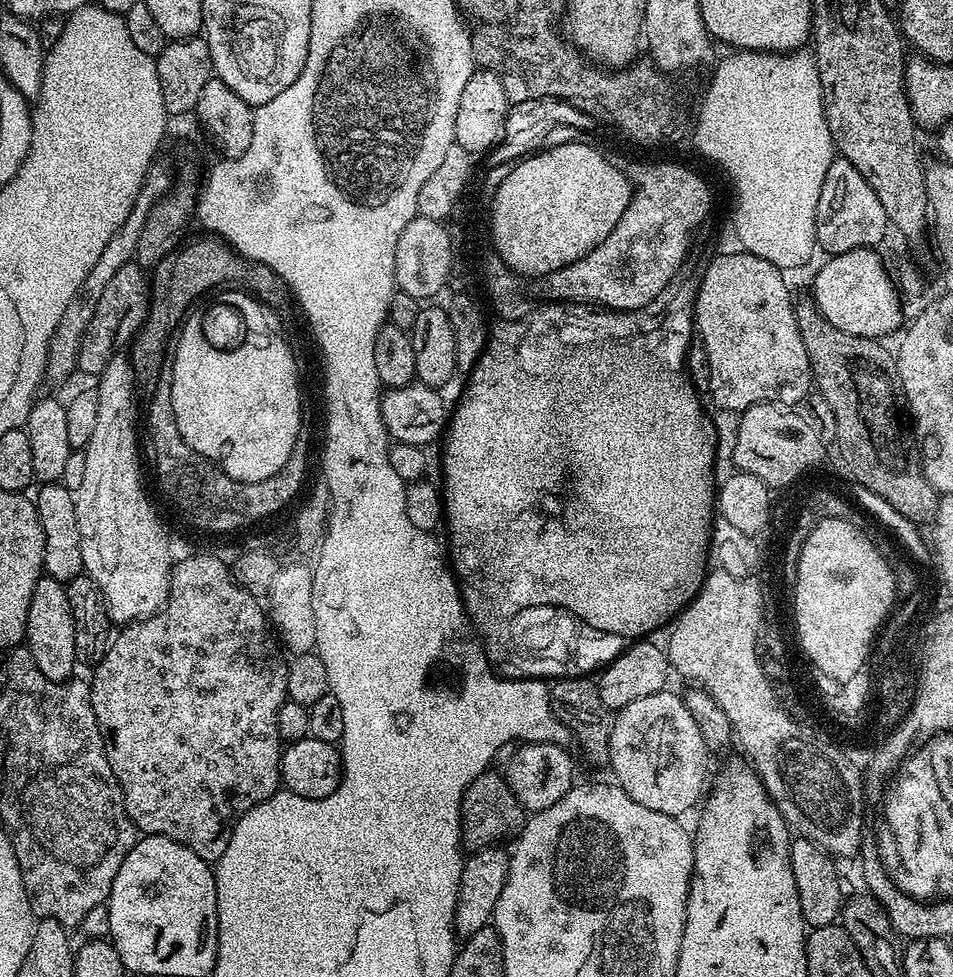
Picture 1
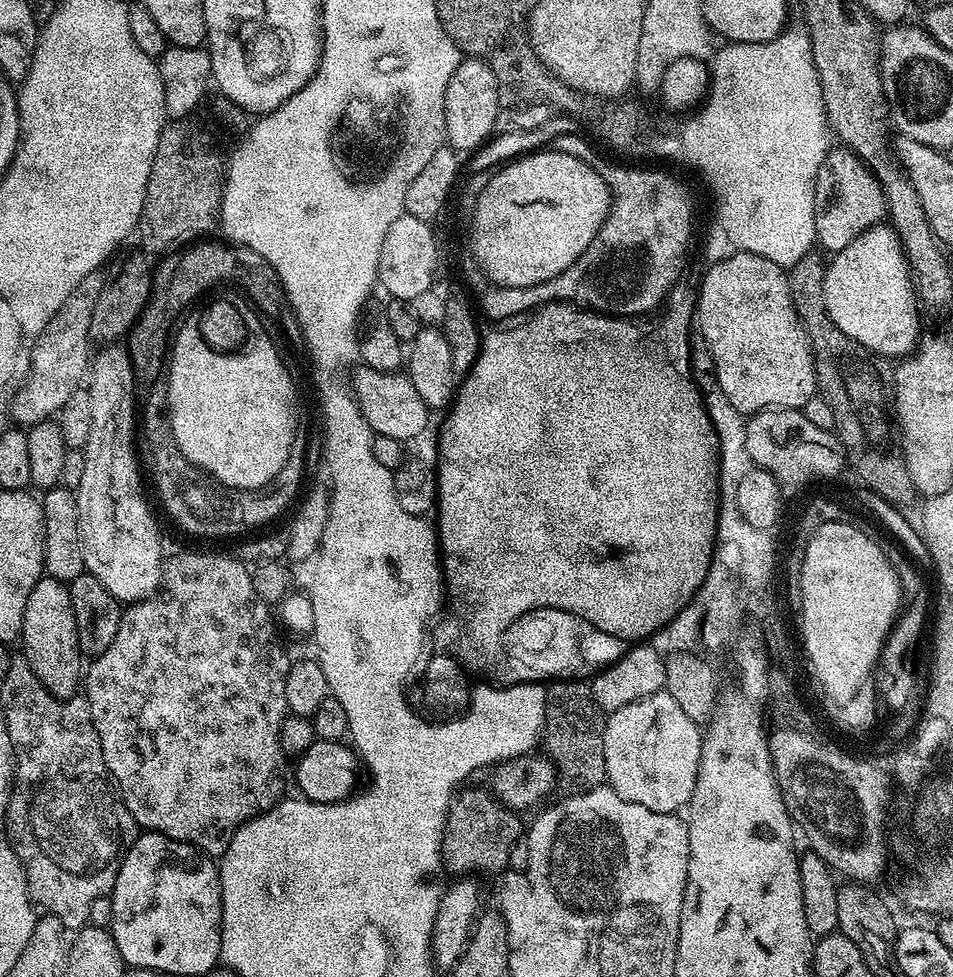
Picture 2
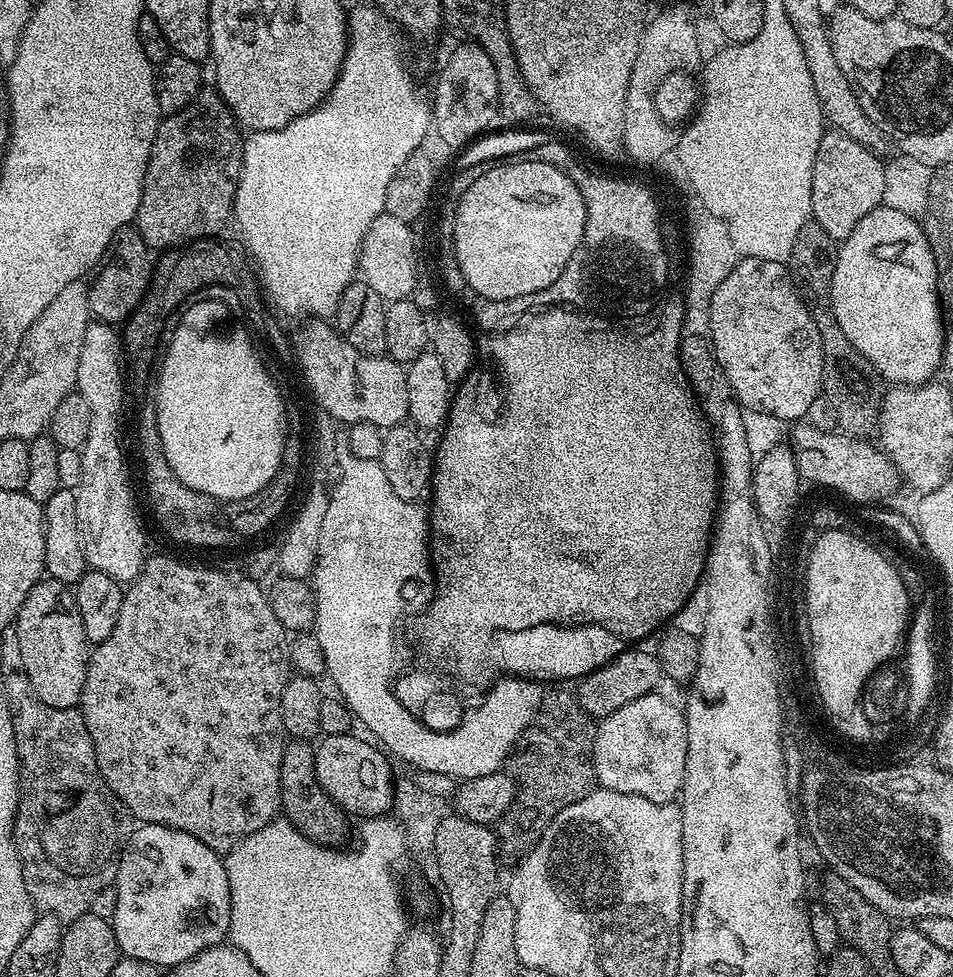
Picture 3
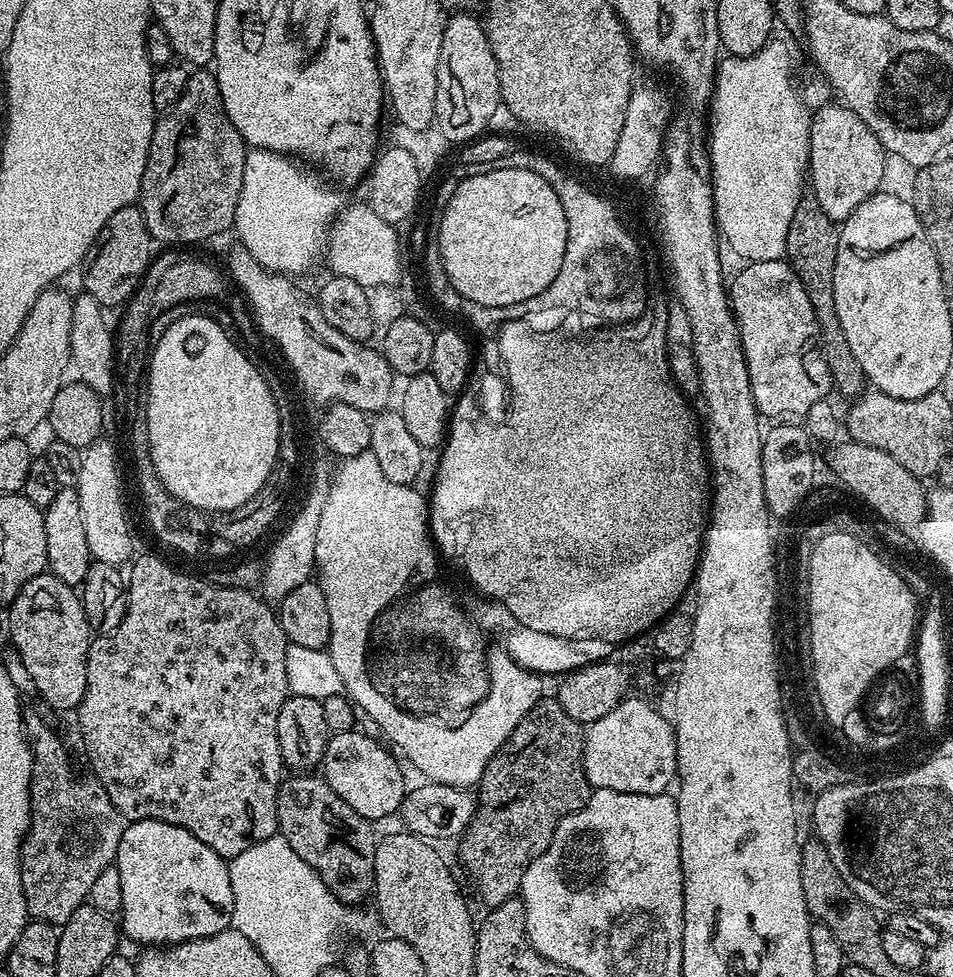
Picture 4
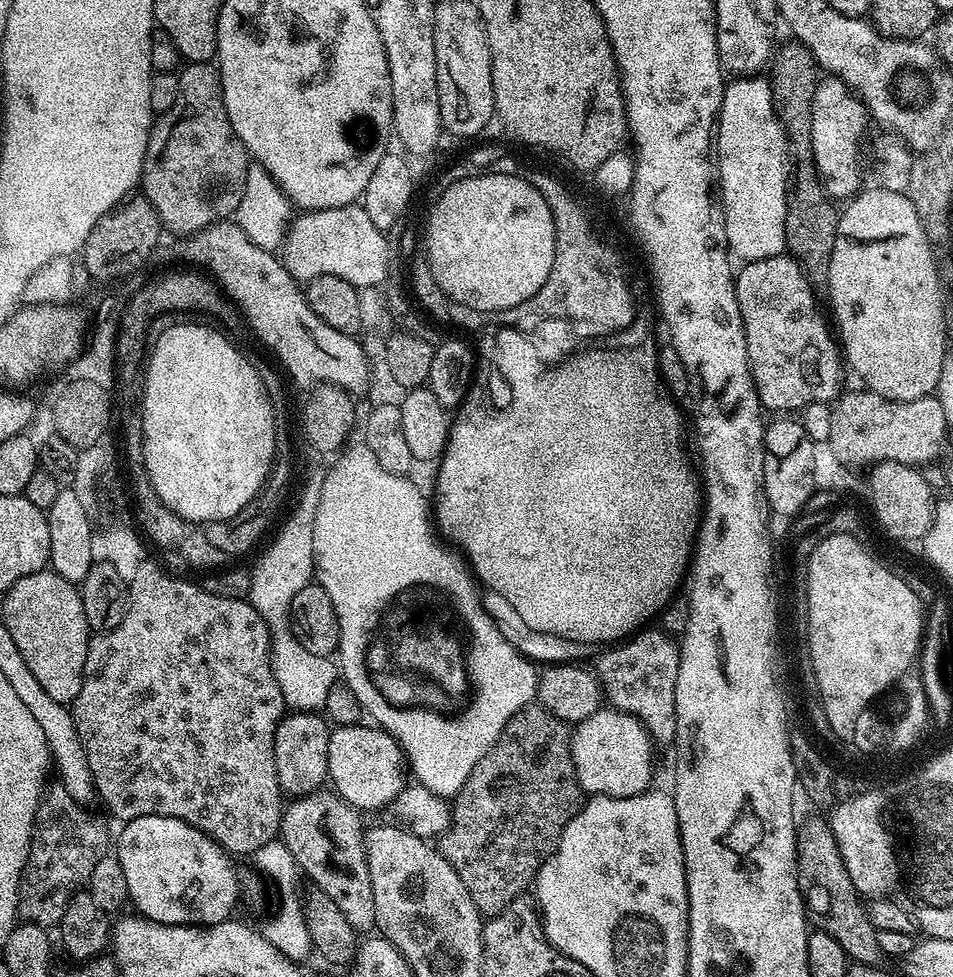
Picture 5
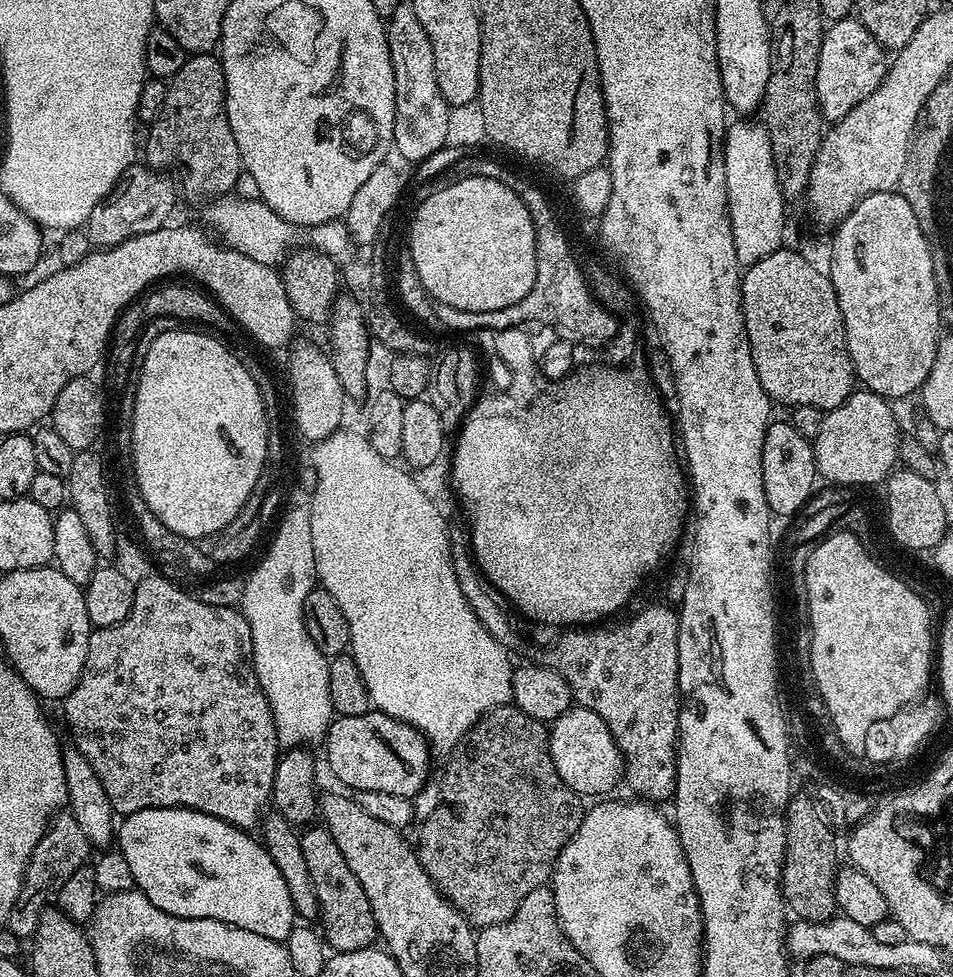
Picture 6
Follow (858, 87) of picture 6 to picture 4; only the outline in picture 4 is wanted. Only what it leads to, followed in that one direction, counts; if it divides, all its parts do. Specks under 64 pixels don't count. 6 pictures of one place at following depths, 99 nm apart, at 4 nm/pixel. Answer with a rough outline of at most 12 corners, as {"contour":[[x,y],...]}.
{"contour":[[843,102],[812,112],[810,192],[842,222],[881,191],[882,142]]}

